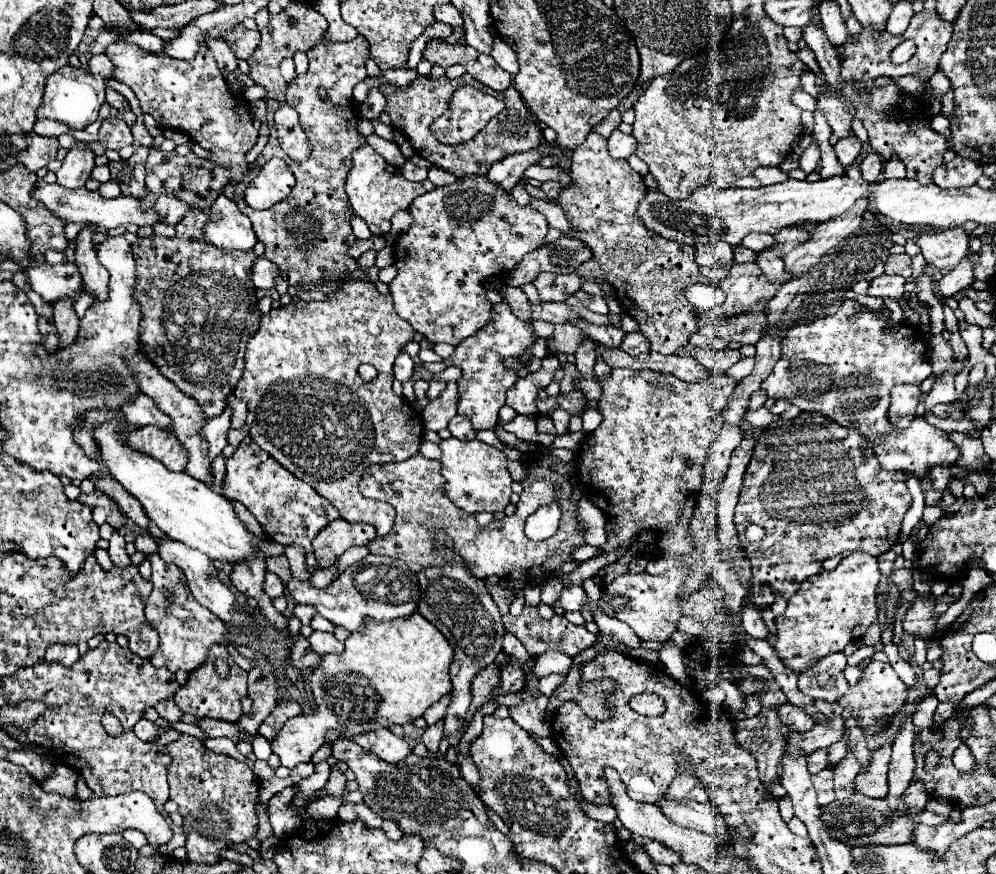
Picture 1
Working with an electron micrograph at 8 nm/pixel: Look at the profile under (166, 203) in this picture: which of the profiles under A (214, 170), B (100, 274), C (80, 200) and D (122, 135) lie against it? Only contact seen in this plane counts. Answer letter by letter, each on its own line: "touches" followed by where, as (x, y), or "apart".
A: touches (175, 196)
B: apart
C: touches (157, 214)
D: apart

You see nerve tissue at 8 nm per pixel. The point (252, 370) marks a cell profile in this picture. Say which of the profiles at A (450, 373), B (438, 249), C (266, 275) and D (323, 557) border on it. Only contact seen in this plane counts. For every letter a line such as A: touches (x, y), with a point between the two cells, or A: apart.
A: apart
B: touches (400, 315)
C: apart
D: touches (361, 522)

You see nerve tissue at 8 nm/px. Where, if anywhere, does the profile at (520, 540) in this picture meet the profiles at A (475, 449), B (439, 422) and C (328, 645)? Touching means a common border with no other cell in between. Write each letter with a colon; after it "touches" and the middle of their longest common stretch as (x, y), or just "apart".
A: touches (447, 495)
B: apart
C: apart

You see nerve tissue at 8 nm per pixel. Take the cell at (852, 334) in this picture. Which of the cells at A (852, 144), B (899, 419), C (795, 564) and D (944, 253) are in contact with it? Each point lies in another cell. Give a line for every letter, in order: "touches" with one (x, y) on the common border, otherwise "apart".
A: apart
B: touches (889, 403)
C: touches (872, 450)
D: apart

